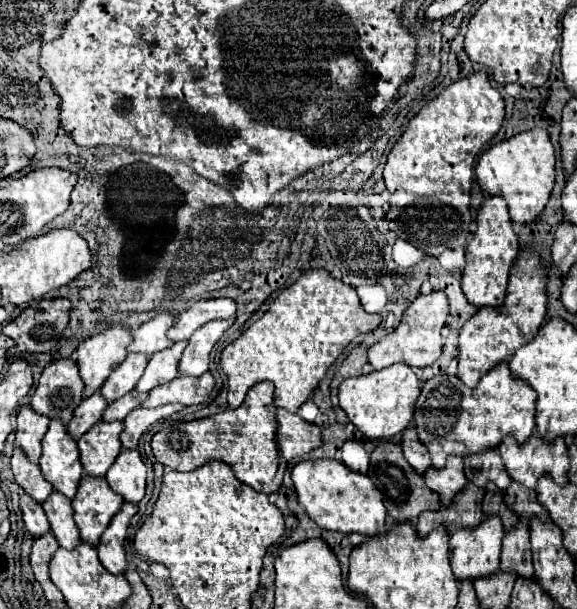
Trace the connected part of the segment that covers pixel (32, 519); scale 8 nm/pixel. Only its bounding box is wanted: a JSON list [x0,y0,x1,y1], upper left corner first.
[20,492,50,536]

